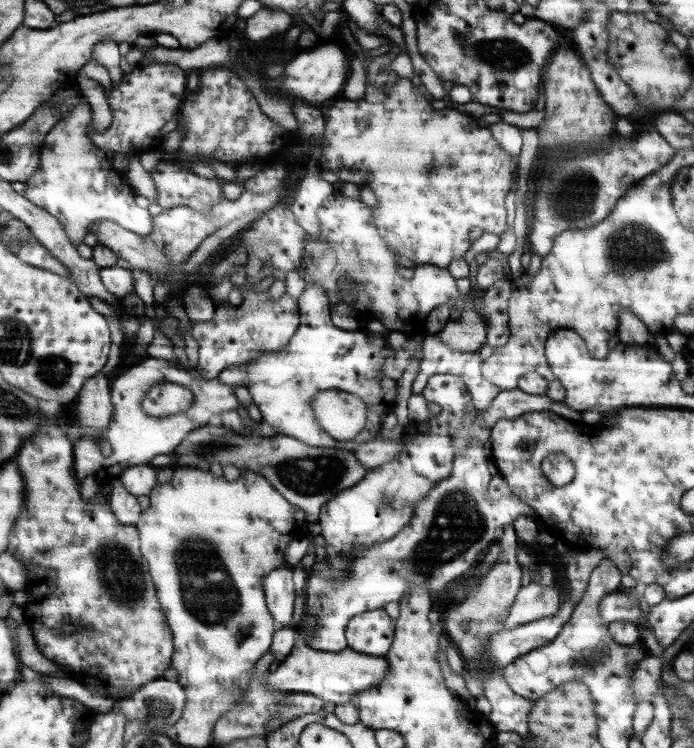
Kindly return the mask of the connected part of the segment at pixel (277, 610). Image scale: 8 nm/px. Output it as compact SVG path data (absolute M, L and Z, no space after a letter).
M280 566L272 572L268 572L264 577L267 607L275 619L276 627L293 627L294 584L292 584L292 570L288 566Z

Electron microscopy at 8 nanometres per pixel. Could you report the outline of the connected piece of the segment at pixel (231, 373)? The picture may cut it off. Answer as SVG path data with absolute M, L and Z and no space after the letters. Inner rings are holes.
M308 284L298 298L302 322L292 336L284 352L256 358L244 366L232 366L217 377L229 385L244 383L260 409L264 422L276 430L276 434L292 436L311 447L330 447L355 451L364 442L376 439L382 426L382 416L393 412L398 388L396 382L382 375L382 364L389 352L387 338L378 337L365 329L344 331L332 323L331 301L324 288ZM338 389L364 400L367 405L367 424L356 438L339 441L332 438L316 420L315 412L308 406L314 394Z

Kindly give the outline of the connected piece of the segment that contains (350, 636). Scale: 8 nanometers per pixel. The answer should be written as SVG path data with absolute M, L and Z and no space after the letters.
M385 609L364 612L351 618L346 637L349 649L386 657L395 640L394 622Z

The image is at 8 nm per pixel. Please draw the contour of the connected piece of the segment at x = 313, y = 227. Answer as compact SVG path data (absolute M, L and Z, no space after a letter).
M311 157L307 161L307 174L302 180L295 201L290 205L290 210L296 217L296 222L304 231L312 237L322 235L322 228L318 222L317 210L322 205L322 202L333 191L333 185L321 178L318 174L318 160Z

